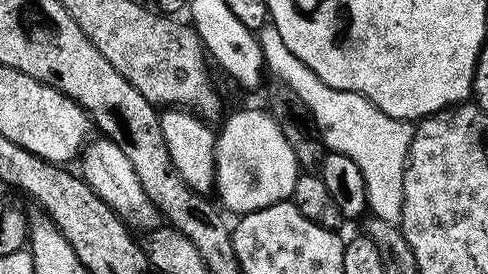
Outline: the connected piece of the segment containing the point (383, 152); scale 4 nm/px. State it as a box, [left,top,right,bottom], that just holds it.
[258,26,413,223]

